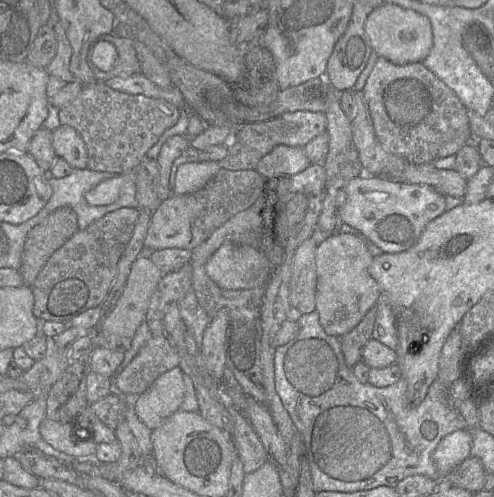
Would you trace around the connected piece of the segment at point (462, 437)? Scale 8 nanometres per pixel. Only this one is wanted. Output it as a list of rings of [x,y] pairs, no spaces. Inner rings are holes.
[[[456,430],[445,436],[433,452],[433,460],[441,479],[470,457],[472,437],[468,430]]]

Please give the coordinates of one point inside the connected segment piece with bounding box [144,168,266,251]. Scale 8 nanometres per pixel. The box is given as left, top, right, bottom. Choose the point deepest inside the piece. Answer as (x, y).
(181, 221)

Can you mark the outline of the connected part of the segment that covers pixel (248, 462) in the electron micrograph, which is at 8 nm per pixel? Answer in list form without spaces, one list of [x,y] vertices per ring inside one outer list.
[[[227,406],[233,419],[232,438],[243,472],[249,474],[267,462],[266,451],[247,418],[238,409]]]

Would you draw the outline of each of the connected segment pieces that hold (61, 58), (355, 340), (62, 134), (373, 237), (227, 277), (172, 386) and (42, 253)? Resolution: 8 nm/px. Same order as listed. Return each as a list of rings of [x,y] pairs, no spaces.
[[[52,12],[48,25],[54,28],[57,40],[57,52],[49,65],[45,68],[49,75],[60,78],[65,83],[75,80],[70,72],[69,63],[72,55],[72,47],[67,38],[64,26],[56,19]]]
[[[375,305],[353,330],[340,338],[345,363],[348,367],[353,368],[358,362],[363,361],[363,349],[372,338],[376,315]]]
[[[59,126],[52,131],[52,147],[57,156],[65,160],[72,169],[87,168],[87,149],[81,135],[71,126]]]
[[[362,174],[345,188],[345,202],[340,209],[343,223],[360,231],[384,253],[400,253],[411,248],[426,225],[446,210],[445,196],[425,184],[394,182]]]
[[[224,243],[209,258],[205,271],[221,288],[252,289],[265,286],[272,266],[268,258],[253,247]]]
[[[177,366],[160,375],[139,396],[135,412],[147,428],[155,430],[179,410],[184,393],[183,372]]]
[[[62,206],[28,232],[18,268],[24,286],[31,287],[51,255],[78,231],[75,211]]]

